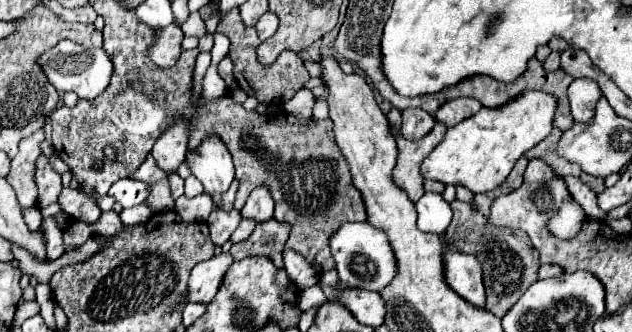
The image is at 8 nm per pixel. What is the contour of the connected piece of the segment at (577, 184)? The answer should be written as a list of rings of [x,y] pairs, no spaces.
[[[566,177],[566,183],[568,183],[570,195],[584,207],[590,221],[604,221],[606,219],[606,213],[598,211],[596,193],[588,185],[584,185],[578,177]]]

